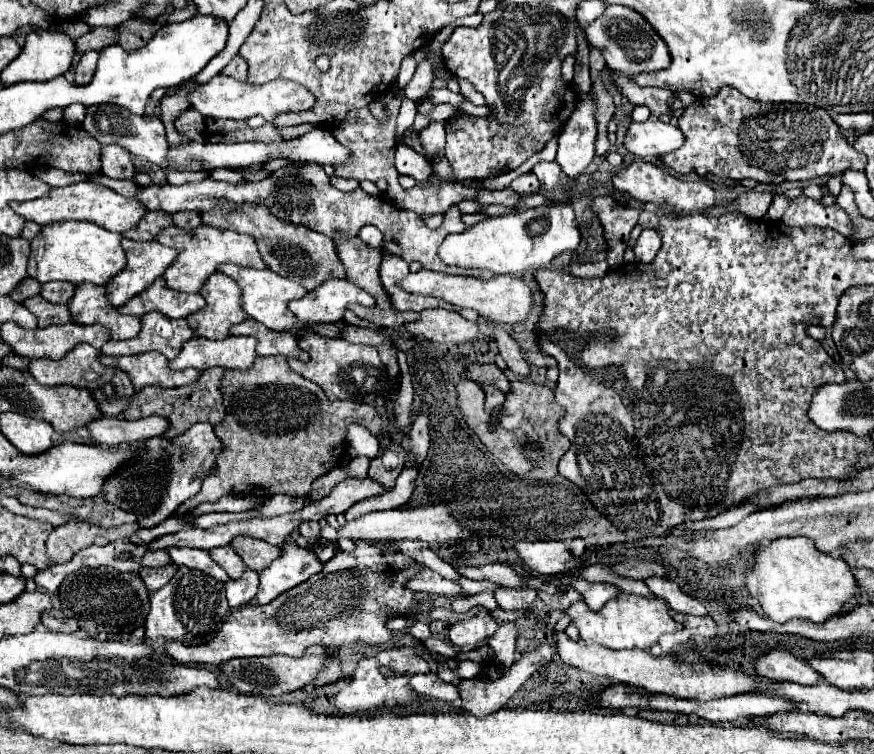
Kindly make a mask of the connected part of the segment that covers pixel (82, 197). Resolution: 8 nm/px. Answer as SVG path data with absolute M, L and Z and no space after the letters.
M80 182L66 188L52 188L50 194L28 202L14 202L12 208L26 220L32 220L40 226L48 226L64 220L86 220L118 234L124 234L130 228L134 228L134 224L138 224L138 220L142 220L142 216L146 214L146 206L136 198L124 198L112 188L106 188L96 182Z

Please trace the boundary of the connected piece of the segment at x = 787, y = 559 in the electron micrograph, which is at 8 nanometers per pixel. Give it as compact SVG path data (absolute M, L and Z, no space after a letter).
M778 538L756 552L756 564L746 578L748 592L760 602L762 610L774 622L804 618L814 624L824 624L830 616L844 608L844 602L856 598L858 584L852 568L842 558L832 558L814 548L808 538Z

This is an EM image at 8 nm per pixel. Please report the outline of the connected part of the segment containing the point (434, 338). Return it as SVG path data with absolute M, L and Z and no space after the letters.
M424 310L418 322L408 322L404 328L416 338L438 344L462 344L478 336L478 324L452 310Z

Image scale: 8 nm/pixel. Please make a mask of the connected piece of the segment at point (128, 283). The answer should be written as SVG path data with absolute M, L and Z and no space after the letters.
M124 238L122 246L126 250L128 264L106 284L108 300L114 306L122 306L130 298L144 292L178 256L176 248L158 244L156 240L136 242Z

